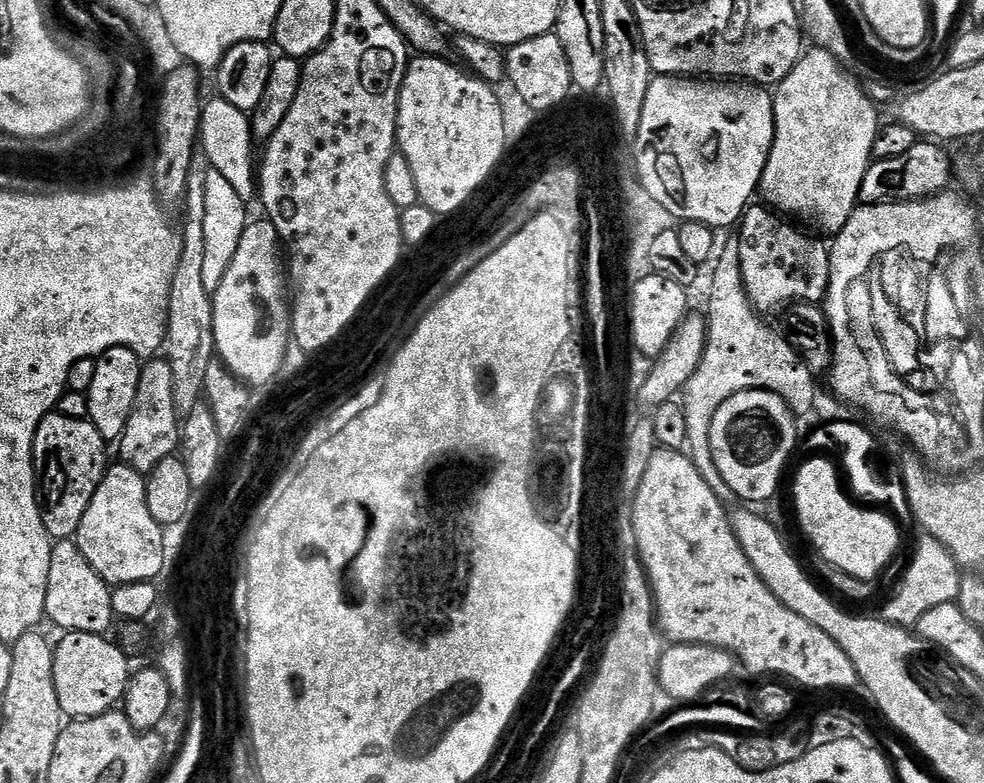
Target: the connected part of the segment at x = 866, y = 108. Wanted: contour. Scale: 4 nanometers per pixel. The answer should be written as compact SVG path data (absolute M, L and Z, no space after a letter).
M812 46L809 49L809 52L807 49L801 55L794 70L786 74L784 81L775 85L772 109L776 133L758 192L761 197L764 195L763 203L777 213L788 218L808 216L809 222L818 231L832 238L846 226L857 208L862 178L866 178L868 165L873 163L872 147L882 121L876 117L878 108L873 97L844 73L845 65L841 61L836 60L825 48Z

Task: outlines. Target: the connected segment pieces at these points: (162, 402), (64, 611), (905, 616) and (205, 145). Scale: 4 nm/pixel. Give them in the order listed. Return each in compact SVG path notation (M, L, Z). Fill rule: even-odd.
M152 358L141 367L138 394L130 418L126 422L124 435L118 441L119 459L134 470L145 474L154 470L158 462L173 455L180 447L182 418L174 406L174 374L170 374L167 359Z
M75 539L53 543L44 615L64 632L85 632L102 636L113 627L112 588L96 573L94 566L86 562Z
M921 535L916 544L916 553L896 588L896 593L884 604L882 618L887 624L897 624L900 628L915 629L922 614L930 614L934 606L942 606L959 601L962 569L956 559L940 545L933 536Z
M219 96L213 97L210 102L205 101L201 107L198 142L207 165L222 174L242 202L254 202L258 194L258 184L254 160L252 164L254 141L249 115Z

